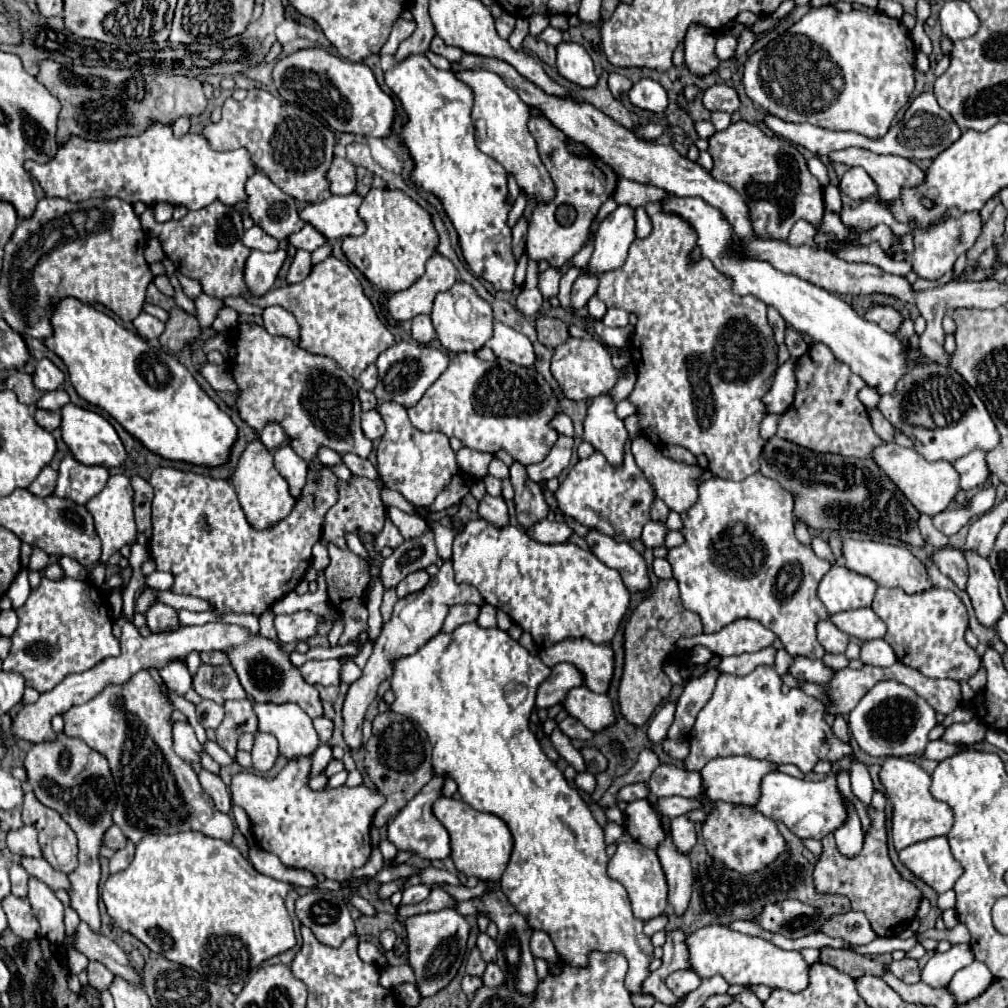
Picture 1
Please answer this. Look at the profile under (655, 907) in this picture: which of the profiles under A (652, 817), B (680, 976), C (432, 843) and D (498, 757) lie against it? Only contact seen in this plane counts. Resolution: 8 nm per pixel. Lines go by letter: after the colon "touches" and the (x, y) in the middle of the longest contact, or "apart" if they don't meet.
A: touches (644, 845)
B: apart
C: apart
D: touches (625, 890)

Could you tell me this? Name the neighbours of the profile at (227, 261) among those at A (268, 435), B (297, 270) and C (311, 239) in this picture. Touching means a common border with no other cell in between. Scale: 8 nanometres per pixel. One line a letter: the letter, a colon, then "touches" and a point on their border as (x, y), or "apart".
A: apart
B: apart
C: apart

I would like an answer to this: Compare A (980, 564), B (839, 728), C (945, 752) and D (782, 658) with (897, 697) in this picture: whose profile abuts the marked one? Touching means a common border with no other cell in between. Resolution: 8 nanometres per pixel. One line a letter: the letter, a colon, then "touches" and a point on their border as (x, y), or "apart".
A: apart
B: touches (847, 723)
C: touches (925, 748)
D: apart

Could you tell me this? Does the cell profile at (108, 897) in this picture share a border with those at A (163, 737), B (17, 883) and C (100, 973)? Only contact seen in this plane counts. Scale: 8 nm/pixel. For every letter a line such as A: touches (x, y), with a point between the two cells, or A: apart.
A: touches (185, 831)
B: apart
C: apart

